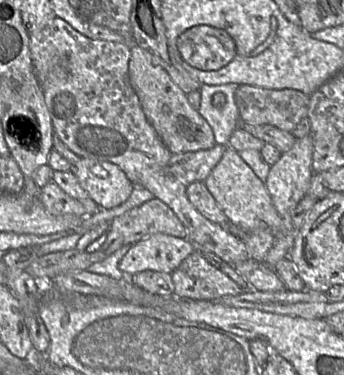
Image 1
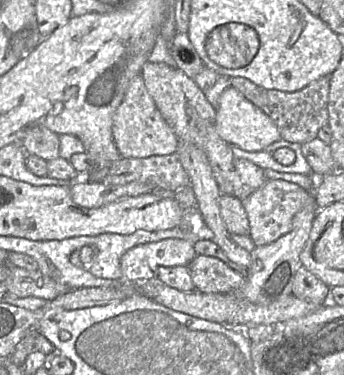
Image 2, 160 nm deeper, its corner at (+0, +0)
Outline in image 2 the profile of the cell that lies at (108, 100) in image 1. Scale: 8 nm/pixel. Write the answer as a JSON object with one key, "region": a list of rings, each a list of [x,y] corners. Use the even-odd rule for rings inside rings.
{"region":[[[141,75],[131,80],[122,103],[113,115],[112,136],[120,158],[170,155],[176,153],[180,142],[156,107]]]}

